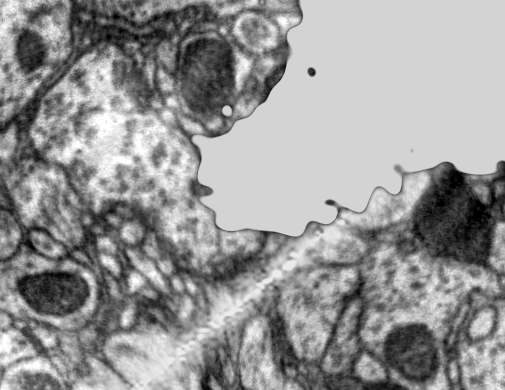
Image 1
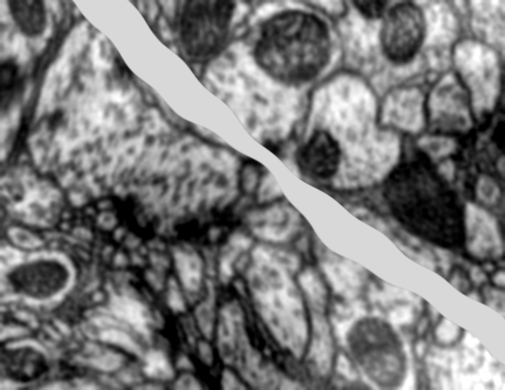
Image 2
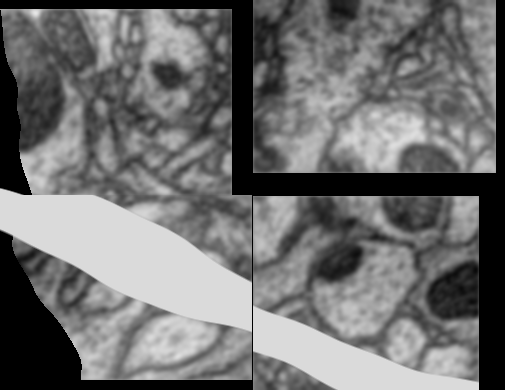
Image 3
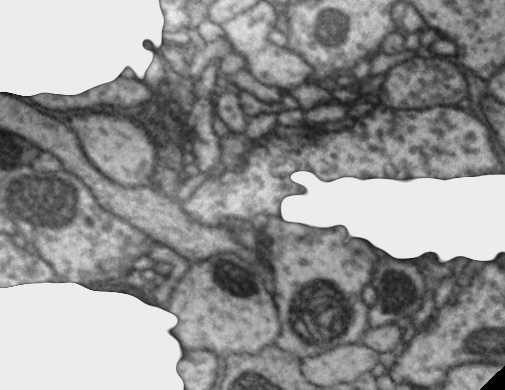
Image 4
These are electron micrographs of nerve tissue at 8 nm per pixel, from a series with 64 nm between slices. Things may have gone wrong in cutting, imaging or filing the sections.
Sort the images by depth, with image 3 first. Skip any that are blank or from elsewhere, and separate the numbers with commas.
3, 4, 2, 1

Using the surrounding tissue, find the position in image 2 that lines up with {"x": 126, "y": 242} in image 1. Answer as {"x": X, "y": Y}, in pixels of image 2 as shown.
{"x": 101, "y": 226}

